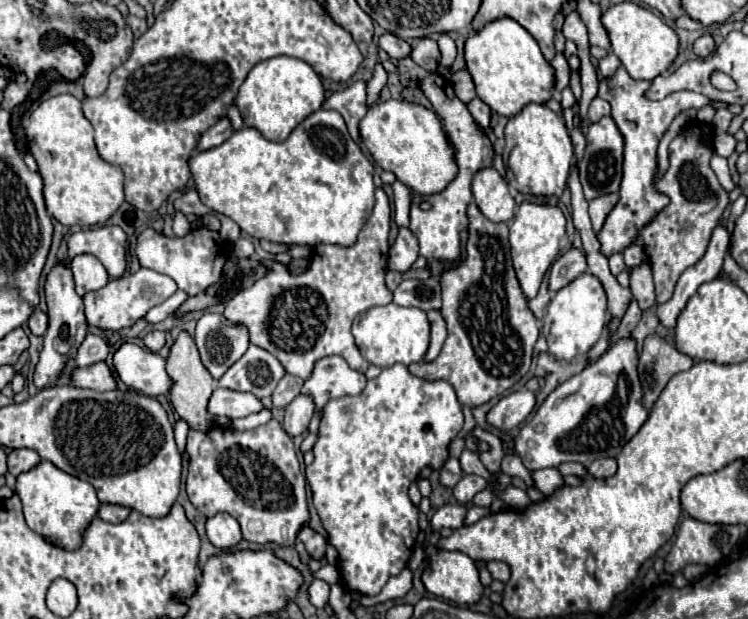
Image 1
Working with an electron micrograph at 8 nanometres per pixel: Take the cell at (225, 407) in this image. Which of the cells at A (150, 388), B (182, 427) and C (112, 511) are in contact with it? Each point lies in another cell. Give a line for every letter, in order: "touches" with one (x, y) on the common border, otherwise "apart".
A: apart
B: apart
C: apart

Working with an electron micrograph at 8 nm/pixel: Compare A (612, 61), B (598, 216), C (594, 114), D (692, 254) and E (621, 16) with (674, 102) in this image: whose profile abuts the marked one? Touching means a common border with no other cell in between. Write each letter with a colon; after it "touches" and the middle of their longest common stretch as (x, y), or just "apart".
A: touches (613, 73)
B: touches (609, 213)
C: touches (606, 101)
D: touches (662, 208)
E: touches (630, 75)

